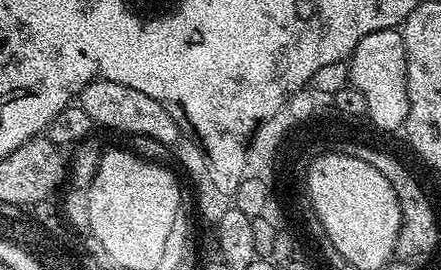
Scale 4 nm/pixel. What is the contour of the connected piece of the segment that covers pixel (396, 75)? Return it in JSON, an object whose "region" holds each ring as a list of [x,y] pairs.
{"region":[[[389,27],[376,33],[368,33],[348,60],[350,83],[360,89],[366,106],[365,118],[378,131],[401,132],[408,117],[408,81],[406,80],[406,58],[404,37],[401,30]]]}

